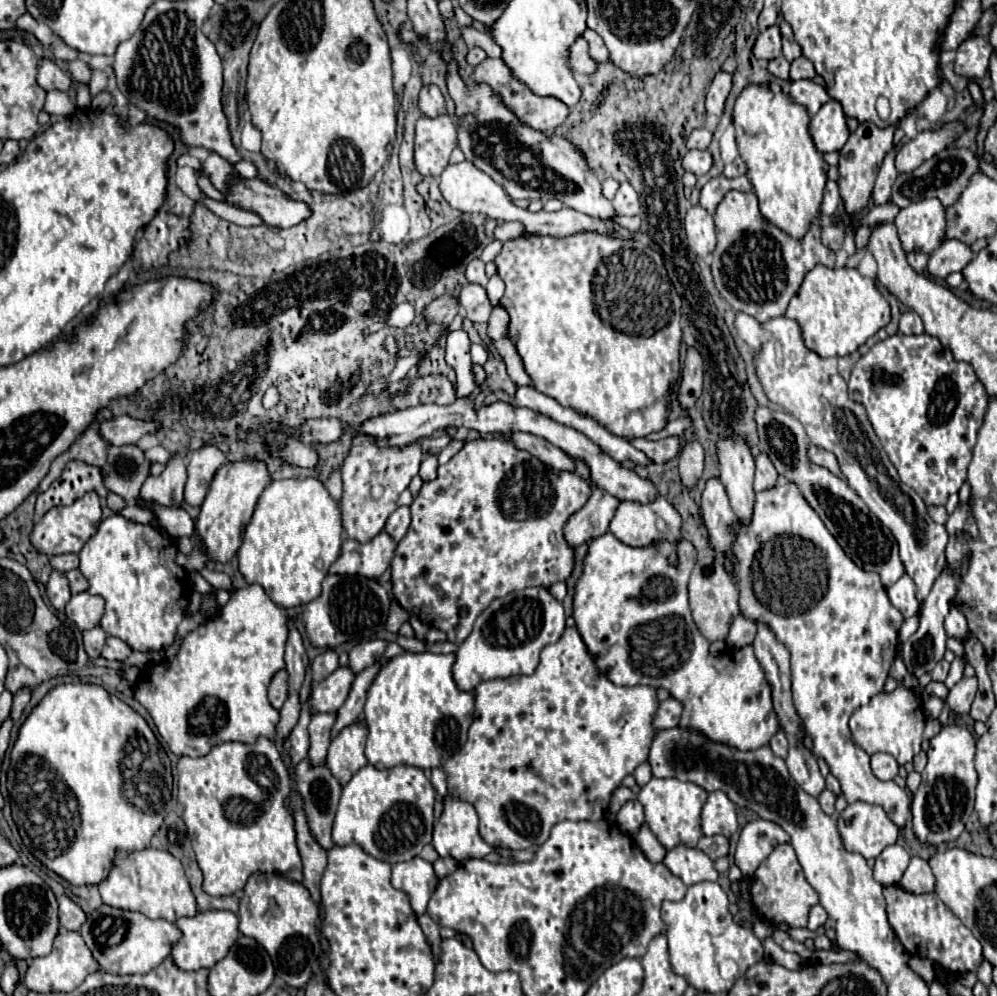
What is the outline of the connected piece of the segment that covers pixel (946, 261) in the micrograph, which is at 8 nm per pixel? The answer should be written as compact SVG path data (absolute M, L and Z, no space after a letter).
M945 240L929 254L927 272L933 278L947 278L951 272L961 272L969 260L973 260L973 252L967 244L959 240Z

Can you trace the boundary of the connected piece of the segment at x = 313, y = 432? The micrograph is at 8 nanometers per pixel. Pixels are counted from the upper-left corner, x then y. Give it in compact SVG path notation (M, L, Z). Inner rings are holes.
M333 418L327 420L311 420L301 426L301 442L313 444L313 442L333 442L345 432L345 424Z

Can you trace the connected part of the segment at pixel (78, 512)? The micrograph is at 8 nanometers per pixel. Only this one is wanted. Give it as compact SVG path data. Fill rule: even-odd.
M87 492L83 498L75 500L71 506L55 506L51 508L39 524L35 524L33 534L31 534L31 542L33 546L47 554L65 554L65 552L81 552L81 548L85 546L85 542L97 532L97 526L101 522L101 504L99 504L99 496L97 492Z

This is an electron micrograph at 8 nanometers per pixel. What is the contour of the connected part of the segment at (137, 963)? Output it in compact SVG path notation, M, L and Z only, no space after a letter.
M101 906L87 916L87 922L81 926L79 934L93 952L93 958L99 962L103 972L109 974L145 974L159 966L173 950L181 938L181 930L175 922L157 918L151 920L141 912L125 912L111 906Z

